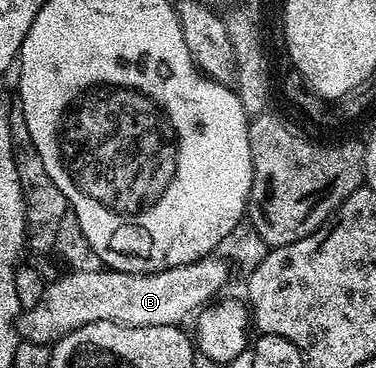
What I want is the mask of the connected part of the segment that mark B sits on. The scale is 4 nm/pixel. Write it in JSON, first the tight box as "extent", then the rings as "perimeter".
{"extent":[18,257,227,345],"perimeter":[[[207,257],[188,265],[154,271],[151,275],[109,269],[92,273],[70,271],[63,279],[51,282],[36,305],[19,314],[18,334],[27,343],[53,345],[68,333],[96,321],[112,321],[129,327],[172,327],[188,318],[190,311],[192,315],[207,306],[219,294],[217,291],[226,283],[226,267],[227,260]]]}

